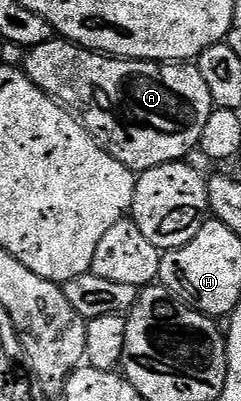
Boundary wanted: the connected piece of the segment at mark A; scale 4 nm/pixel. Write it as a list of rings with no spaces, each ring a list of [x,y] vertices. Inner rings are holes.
[[[59,36],[46,44],[31,47],[25,54],[28,55],[22,69],[29,80],[77,115],[92,139],[126,169],[143,172],[167,162],[179,162],[199,147],[202,128],[206,128],[206,120],[210,120],[214,109],[210,88],[206,88],[206,80],[202,80],[199,65],[113,58]]]

